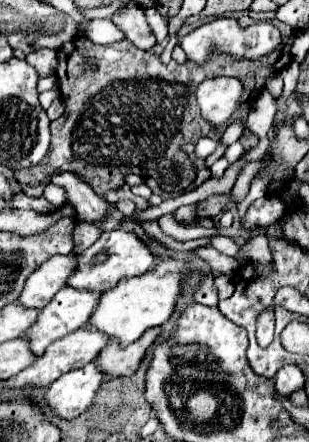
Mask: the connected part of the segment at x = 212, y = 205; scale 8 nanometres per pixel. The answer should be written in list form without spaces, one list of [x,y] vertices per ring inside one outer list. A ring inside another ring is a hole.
[[[215,194],[215,196],[209,196],[207,200],[199,202],[195,206],[197,210],[197,216],[207,216],[207,218],[215,218],[217,214],[221,214],[221,210],[227,206],[227,202],[231,202],[231,194]]]

